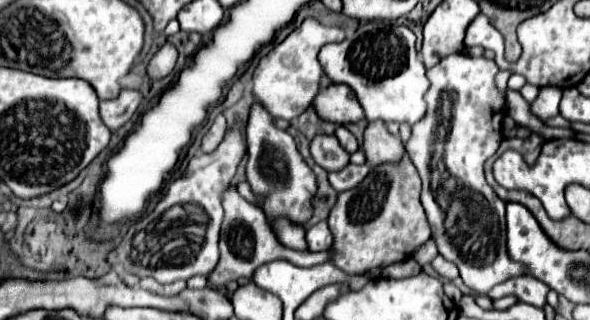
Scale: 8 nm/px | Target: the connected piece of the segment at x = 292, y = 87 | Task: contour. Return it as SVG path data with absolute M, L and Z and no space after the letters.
M307 18L297 30L293 30L279 46L275 46L267 56L261 58L257 66L257 74L253 74L253 96L255 100L271 112L273 118L293 120L301 112L305 112L319 92L319 78L323 70L317 62L319 48L327 42L341 42L345 32L341 28L323 26L313 18Z

